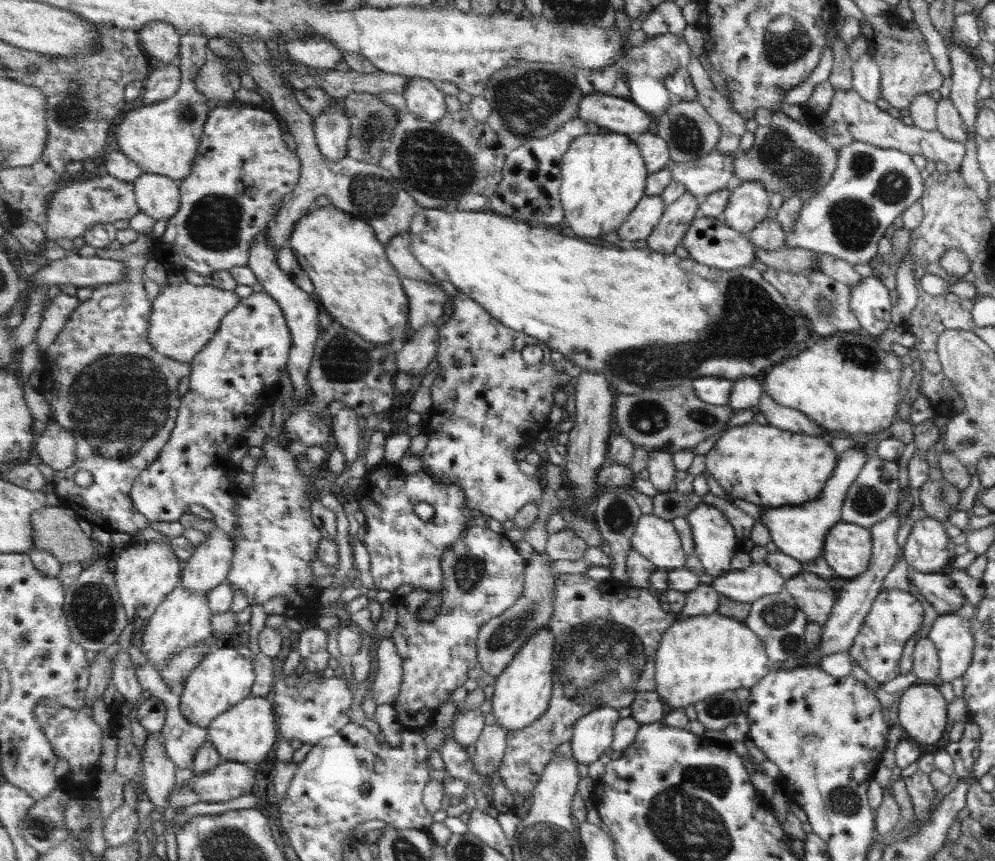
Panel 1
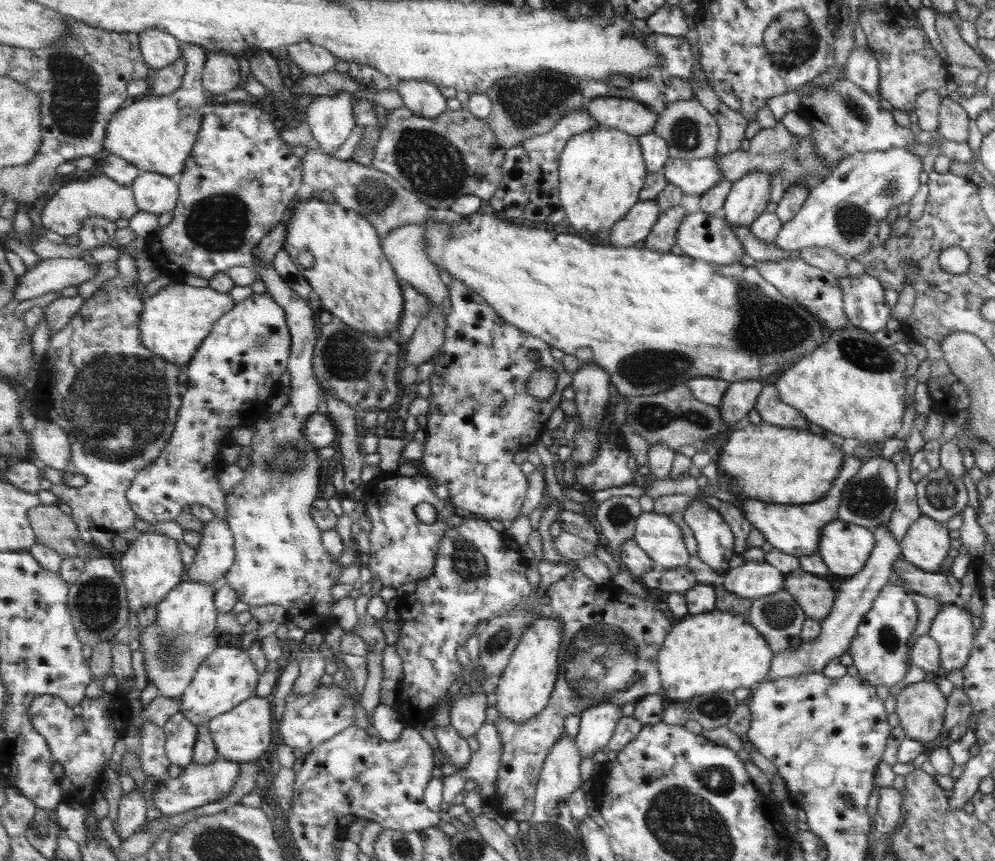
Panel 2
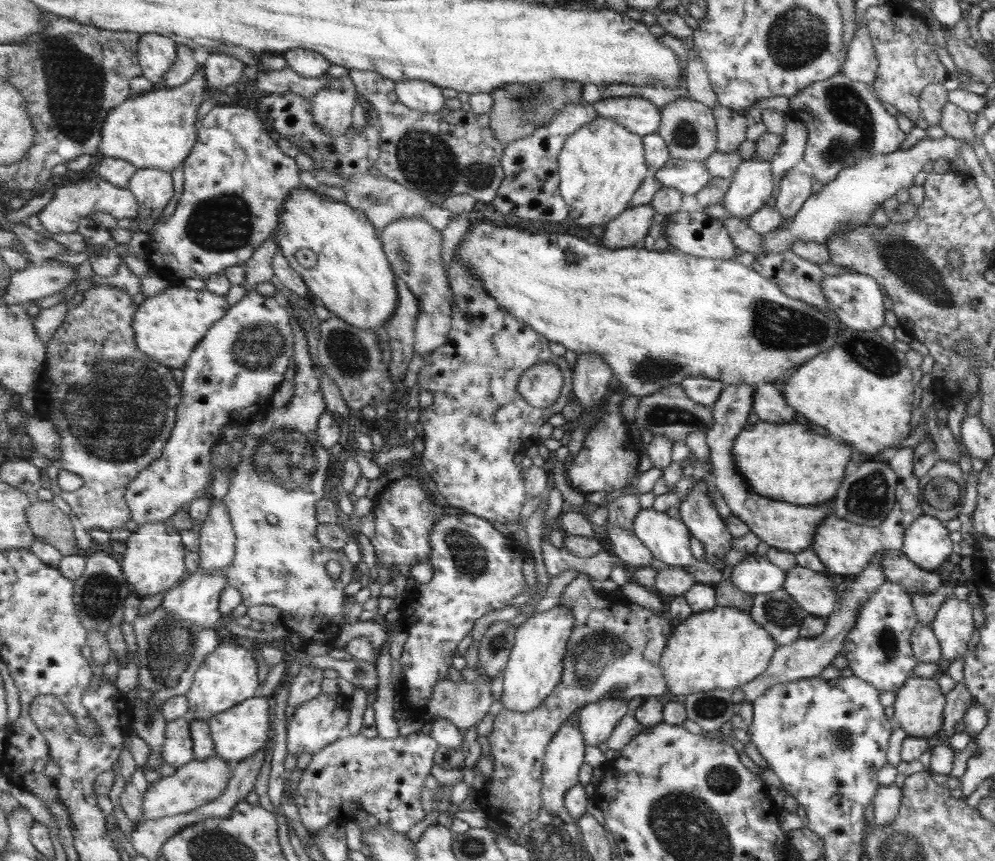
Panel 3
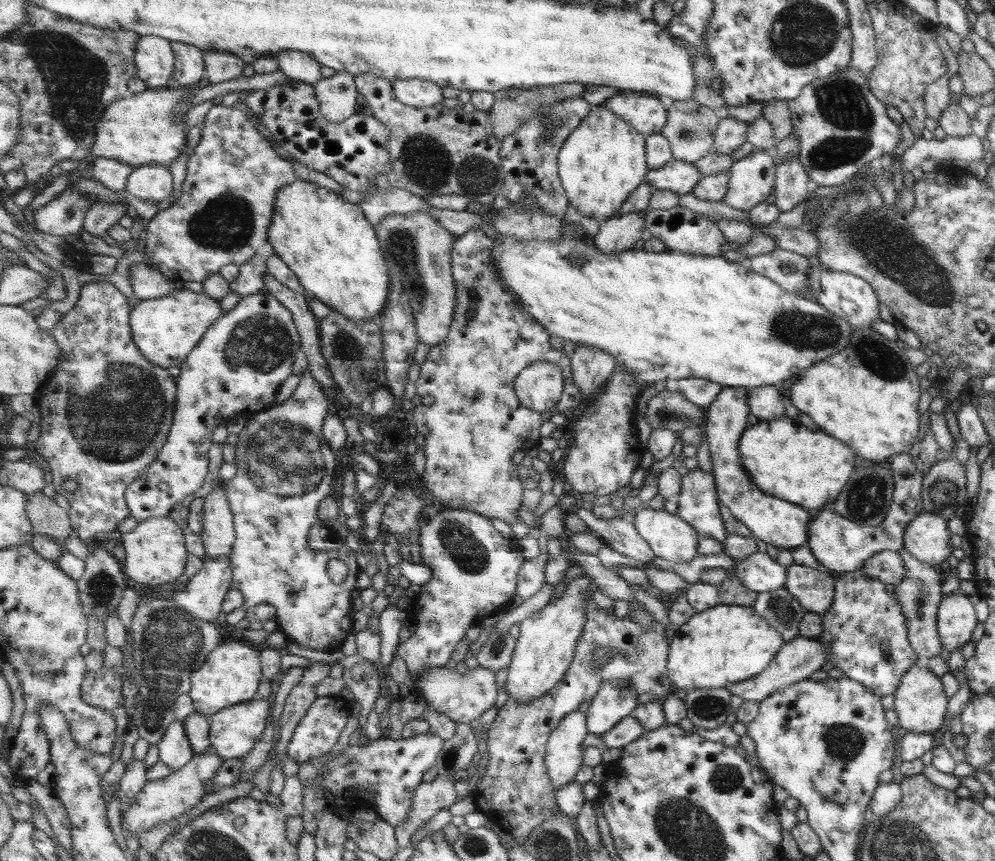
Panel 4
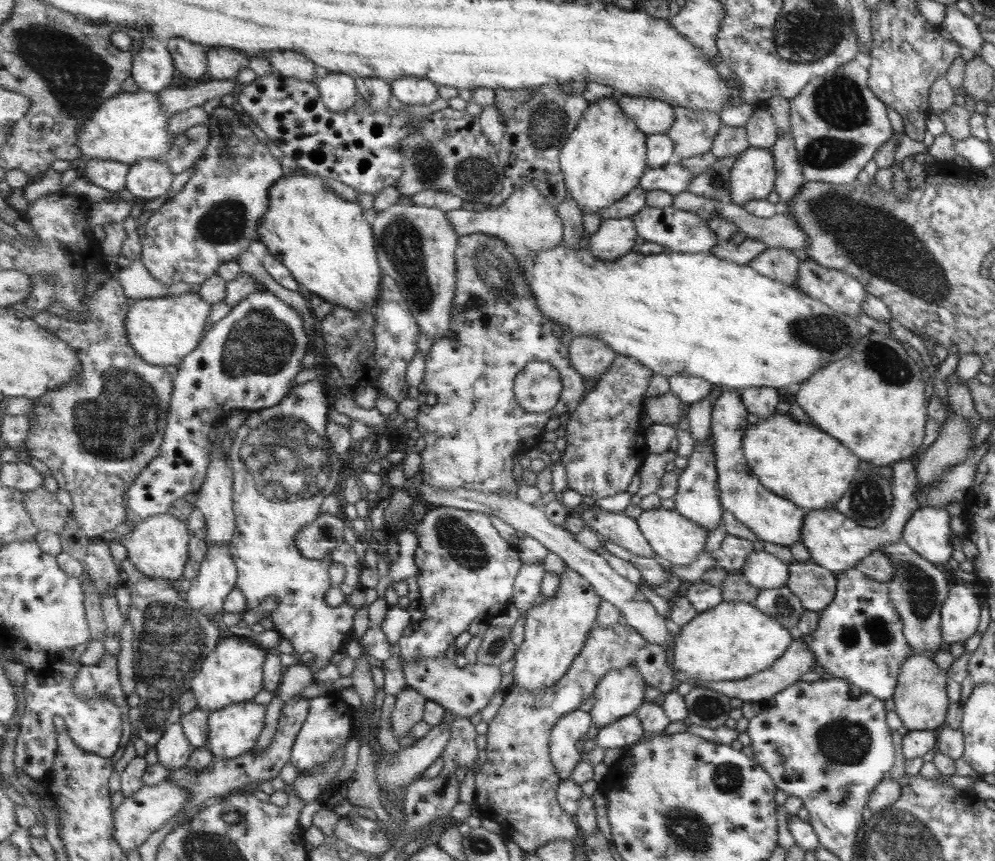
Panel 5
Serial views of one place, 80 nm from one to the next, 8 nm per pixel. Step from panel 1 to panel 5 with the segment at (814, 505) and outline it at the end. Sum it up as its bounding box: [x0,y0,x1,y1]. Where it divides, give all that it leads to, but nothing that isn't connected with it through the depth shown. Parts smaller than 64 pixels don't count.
[710,389,806,547]

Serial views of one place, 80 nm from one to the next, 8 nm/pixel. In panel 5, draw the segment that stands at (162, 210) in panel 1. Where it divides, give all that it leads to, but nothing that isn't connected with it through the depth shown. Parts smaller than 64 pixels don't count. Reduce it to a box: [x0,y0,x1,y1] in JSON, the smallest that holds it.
[126,159,175,200]

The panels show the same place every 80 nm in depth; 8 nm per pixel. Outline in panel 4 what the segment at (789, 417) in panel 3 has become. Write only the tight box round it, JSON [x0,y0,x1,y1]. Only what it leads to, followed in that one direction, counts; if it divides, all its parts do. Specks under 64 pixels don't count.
[747,385,785,421]

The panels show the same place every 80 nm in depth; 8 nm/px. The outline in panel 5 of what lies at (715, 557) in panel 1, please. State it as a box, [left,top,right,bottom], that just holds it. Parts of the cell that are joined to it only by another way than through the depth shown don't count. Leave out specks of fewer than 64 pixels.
[673,438,723,530]

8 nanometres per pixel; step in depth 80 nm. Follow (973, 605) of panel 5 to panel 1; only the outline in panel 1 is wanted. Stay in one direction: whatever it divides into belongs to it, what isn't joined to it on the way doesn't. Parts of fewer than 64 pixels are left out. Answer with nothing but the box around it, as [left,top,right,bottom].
[926,613,973,683]

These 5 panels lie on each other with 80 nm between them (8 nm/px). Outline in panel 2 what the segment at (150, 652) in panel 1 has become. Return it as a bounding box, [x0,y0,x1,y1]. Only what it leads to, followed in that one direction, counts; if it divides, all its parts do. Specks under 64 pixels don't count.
[156,579,219,640]

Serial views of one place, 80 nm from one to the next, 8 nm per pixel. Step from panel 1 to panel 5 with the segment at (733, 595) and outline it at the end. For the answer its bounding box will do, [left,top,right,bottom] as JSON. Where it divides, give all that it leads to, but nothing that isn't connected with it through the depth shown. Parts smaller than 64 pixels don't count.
[739,551,788,590]

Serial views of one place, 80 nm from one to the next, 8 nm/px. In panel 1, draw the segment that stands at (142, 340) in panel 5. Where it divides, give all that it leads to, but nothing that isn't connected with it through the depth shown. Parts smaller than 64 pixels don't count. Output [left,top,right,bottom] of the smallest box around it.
[149,281,240,364]

